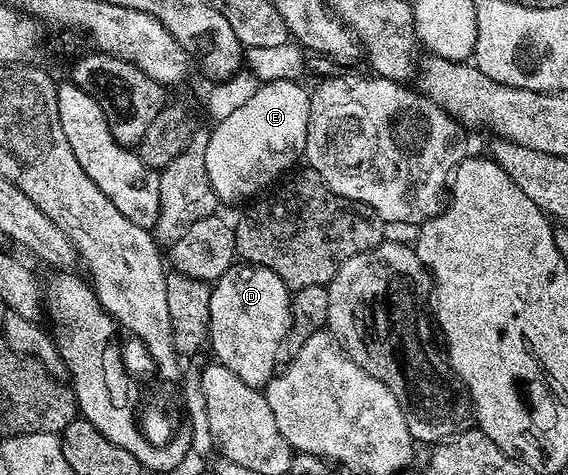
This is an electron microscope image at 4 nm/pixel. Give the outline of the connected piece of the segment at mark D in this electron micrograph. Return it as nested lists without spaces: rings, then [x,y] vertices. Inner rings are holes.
[[[235,265],[220,277],[218,282],[210,289],[210,337],[208,340],[209,350],[214,350],[213,358],[222,363],[244,385],[262,389],[274,378],[278,363],[276,361],[276,349],[289,333],[290,325],[290,302],[292,292],[290,288],[272,273],[267,267],[256,267],[253,265]]]

